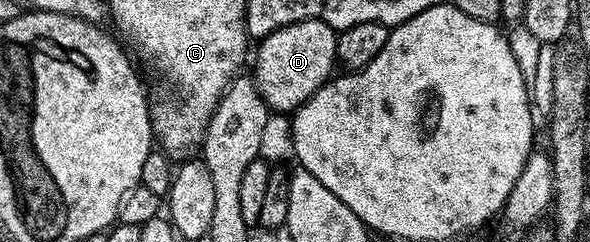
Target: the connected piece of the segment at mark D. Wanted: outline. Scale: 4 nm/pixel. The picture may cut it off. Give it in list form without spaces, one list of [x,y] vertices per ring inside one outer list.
[[[318,18],[279,28],[275,32],[271,32],[266,38],[260,39],[258,46],[261,46],[257,50],[257,70],[261,73],[259,89],[265,97],[265,101],[274,111],[292,112],[296,110],[320,86],[324,86],[334,73],[333,66],[335,67],[337,62],[337,34],[326,22],[320,22]]]

